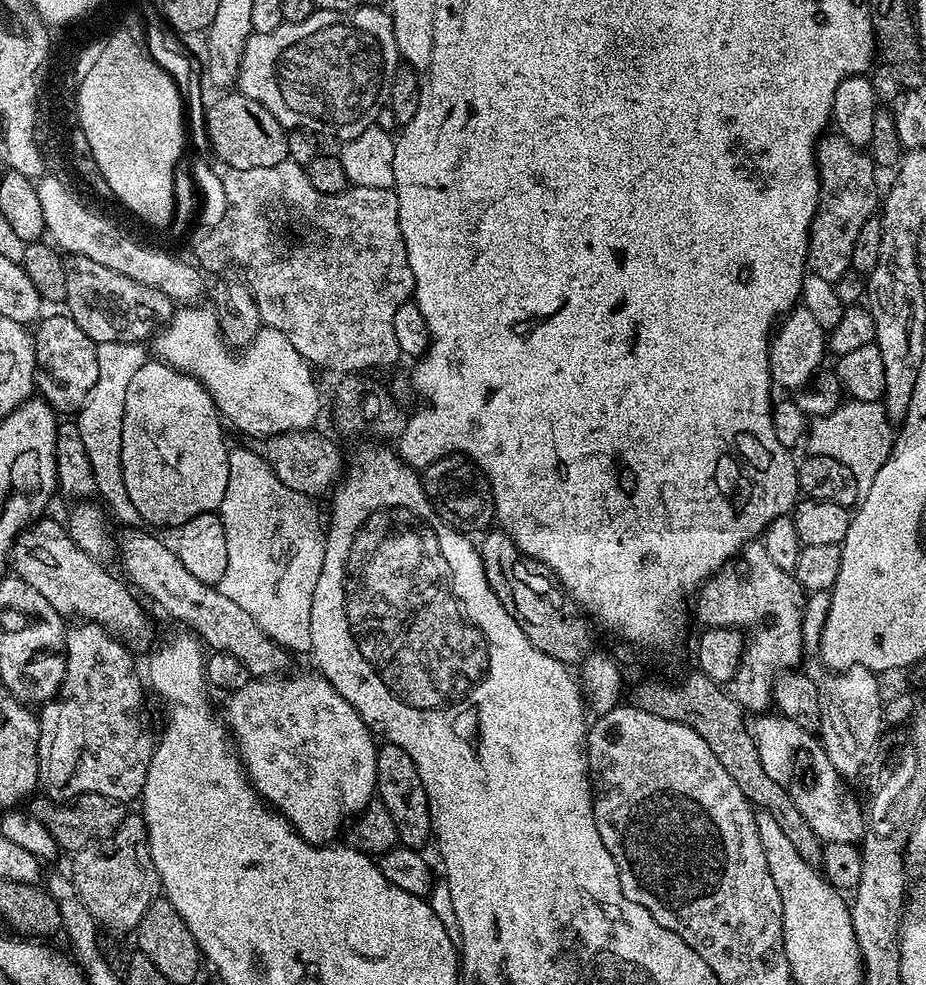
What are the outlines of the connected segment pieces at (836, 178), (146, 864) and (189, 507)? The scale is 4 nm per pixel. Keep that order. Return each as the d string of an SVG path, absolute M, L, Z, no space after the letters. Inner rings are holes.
M825 134L816 143L816 169L820 175L820 193L808 231L808 268L811 275L834 282L851 269L854 242L858 242L862 226L877 215L878 168L865 149L854 146L842 135Z
M125 815L122 826L118 826L118 830L114 830L114 834L77 848L71 857L73 860L72 868L70 867L70 875L77 888L77 896L82 898L86 910L90 910L97 925L104 927L105 924L108 928L121 928L122 931L128 933L138 926L142 914L146 914L146 910L162 892L158 870L154 866L154 858L150 858L150 842L143 815L135 815Z
M149 358L134 373L126 389L126 410L122 418L122 478L126 478L126 494L130 494L130 502L134 502L145 525L175 530L198 514L219 509L230 478L230 444L224 441L223 427L220 411L200 380L171 368L159 358Z

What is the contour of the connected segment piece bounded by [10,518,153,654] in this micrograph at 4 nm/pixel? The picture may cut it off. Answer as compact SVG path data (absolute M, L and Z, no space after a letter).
M41 518L28 525L16 537L10 553L11 571L22 578L22 582L34 586L34 590L38 590L38 594L42 594L42 598L46 598L60 616L76 616L72 618L100 624L133 653L147 653L153 647L152 620L132 597L134 594L129 585L119 575L111 576L101 561L86 554L73 542L63 523L48 519Z

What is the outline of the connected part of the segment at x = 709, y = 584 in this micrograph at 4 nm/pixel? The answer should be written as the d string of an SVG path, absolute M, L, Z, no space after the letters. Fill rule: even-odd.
M760 542L745 544L735 558L729 560L715 576L709 578L700 587L694 605L696 604L696 616L701 620L701 625L709 628L735 628L745 626L744 624L756 624L768 616L768 625L758 629L753 636L747 637L740 665L730 685L730 694L740 703L745 713L767 713L772 704L774 678L782 671L795 669L799 665L796 663L799 662L800 655L805 655L804 631L802 630L805 599L806 593L795 576L791 572L782 570L782 566L777 566L775 562L770 562L770 554L766 554L763 543Z

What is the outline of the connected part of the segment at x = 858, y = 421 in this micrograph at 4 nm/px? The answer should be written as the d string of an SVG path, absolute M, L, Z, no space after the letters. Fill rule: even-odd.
M849 399L841 403L833 413L815 417L806 429L807 451L814 456L838 458L842 466L850 466L860 493L870 490L874 474L882 470L886 458L892 453L893 443L894 428L888 419L888 413L884 411L883 403L879 400L862 402Z

